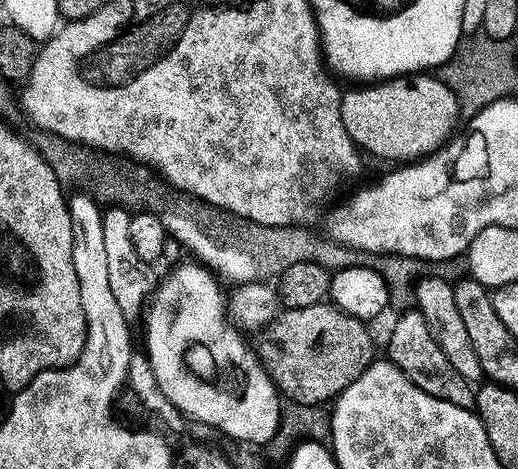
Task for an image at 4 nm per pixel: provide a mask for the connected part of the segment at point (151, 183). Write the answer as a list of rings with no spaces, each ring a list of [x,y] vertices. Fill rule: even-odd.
[[[32,129],[29,134],[29,141],[34,146],[35,151],[45,160],[45,164],[55,167],[55,174],[59,181],[64,184],[76,182],[76,187],[82,188],[90,194],[96,202],[107,206],[124,206],[126,210],[136,213],[146,213],[157,216],[162,227],[165,228],[170,239],[175,239],[185,246],[194,259],[206,266],[216,277],[222,281],[229,280],[231,284],[245,284],[264,282],[276,279],[284,270],[299,263],[319,264],[330,272],[336,272],[343,268],[353,266],[372,267],[377,273],[382,275],[388,288],[390,301],[405,306],[410,303],[414,293],[414,285],[420,275],[420,261],[415,258],[402,258],[399,255],[379,254],[373,255],[359,249],[353,249],[337,243],[333,239],[321,236],[314,236],[307,231],[307,228],[285,227],[285,226],[265,226],[249,221],[245,217],[237,217],[235,213],[228,210],[209,205],[197,198],[192,198],[190,194],[175,190],[166,182],[160,180],[155,171],[150,166],[135,162],[131,158],[125,158],[118,154],[109,154],[105,150],[94,150],[91,146],[83,146],[79,142],[70,142],[56,134],[50,134],[44,130]]]

